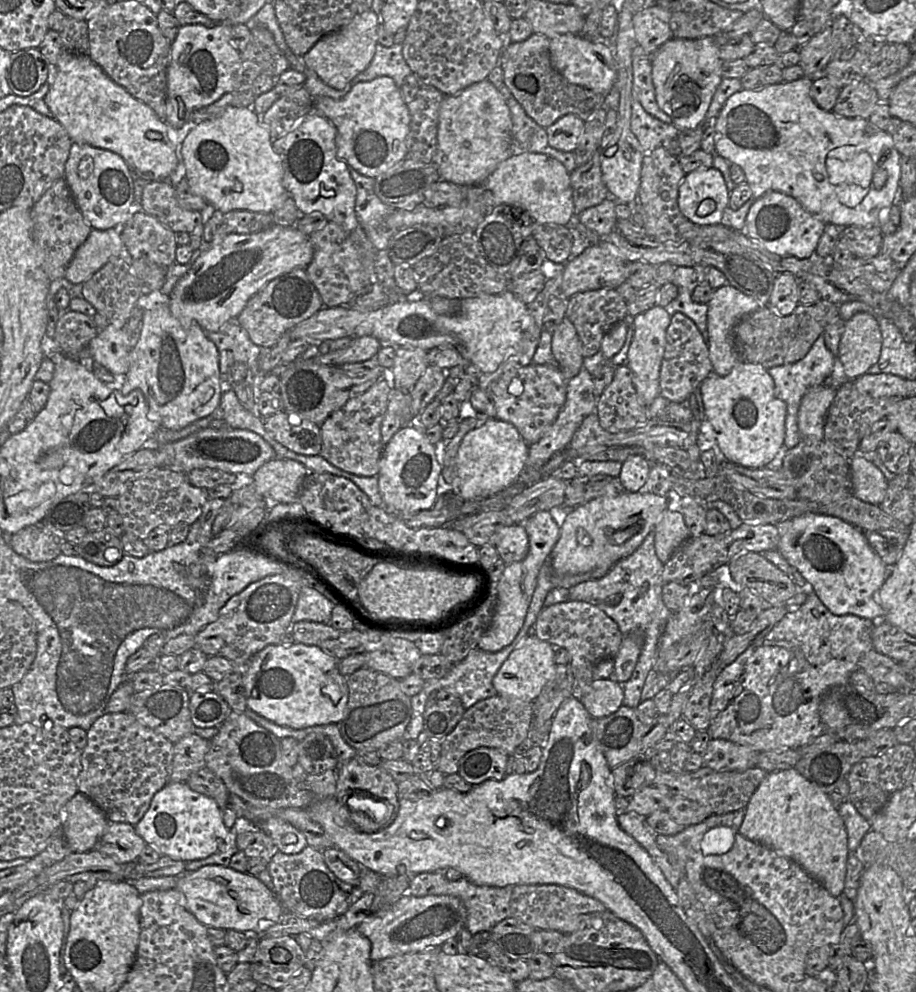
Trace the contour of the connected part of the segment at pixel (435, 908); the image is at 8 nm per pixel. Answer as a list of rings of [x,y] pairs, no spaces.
[[[405,893],[389,909],[360,923],[356,929],[371,942],[372,963],[396,955],[422,952],[457,936],[466,925],[467,911],[462,901],[450,895],[416,897]]]

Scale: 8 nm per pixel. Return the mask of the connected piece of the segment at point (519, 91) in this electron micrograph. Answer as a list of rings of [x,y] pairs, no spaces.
[[[535,33],[522,42],[512,42],[500,55],[504,85],[526,114],[543,128],[549,127],[566,114],[574,114],[587,121],[603,108],[605,96],[570,83],[552,66],[549,46],[550,38]]]

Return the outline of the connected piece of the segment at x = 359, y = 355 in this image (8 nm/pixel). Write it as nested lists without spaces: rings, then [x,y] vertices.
[[[372,336],[355,337],[347,348],[317,355],[317,361],[334,366],[363,362],[374,357],[381,346],[379,340]]]

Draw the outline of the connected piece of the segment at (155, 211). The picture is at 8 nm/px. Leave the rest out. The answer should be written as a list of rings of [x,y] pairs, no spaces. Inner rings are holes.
[[[168,181],[147,183],[143,188],[141,208],[145,213],[158,219],[174,233],[181,231],[191,233],[198,225],[216,210],[208,205],[203,211],[194,211],[180,206],[176,186]]]

